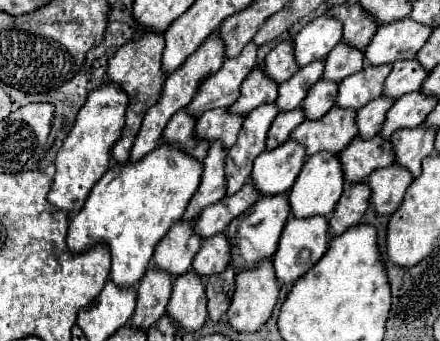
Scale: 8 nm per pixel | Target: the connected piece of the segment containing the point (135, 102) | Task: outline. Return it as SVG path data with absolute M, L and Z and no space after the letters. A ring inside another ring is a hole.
M144 31L140 33L140 37L136 41L130 41L126 45L122 45L116 55L108 61L108 81L116 83L126 95L128 95L128 107L126 107L126 125L122 129L122 137L114 143L112 147L112 159L120 165L128 163L130 157L130 147L132 141L140 129L142 117L146 115L146 111L160 99L162 93L162 85L164 85L164 73L160 69L160 59L162 59L162 49L164 49L164 37Z

